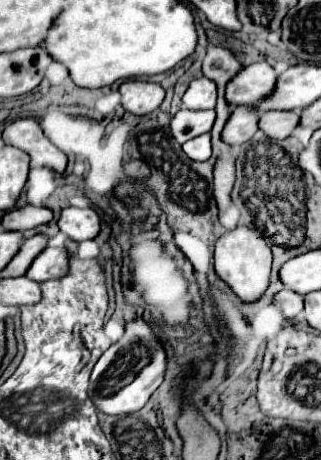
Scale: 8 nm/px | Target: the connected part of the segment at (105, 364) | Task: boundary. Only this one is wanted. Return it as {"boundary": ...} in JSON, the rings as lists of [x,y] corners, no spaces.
{"boundary":[[[138,317],[126,325],[122,339],[112,343],[94,365],[88,395],[92,397],[94,405],[108,415],[130,415],[140,411],[164,381],[166,363],[166,351],[152,325]]]}

